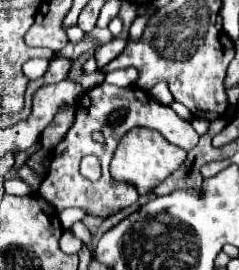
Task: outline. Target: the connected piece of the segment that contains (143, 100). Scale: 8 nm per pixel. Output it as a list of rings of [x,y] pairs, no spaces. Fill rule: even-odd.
[[[102,83],[102,85],[86,91],[84,97],[80,99],[78,111],[76,111],[76,123],[70,127],[66,137],[52,149],[52,163],[50,163],[48,175],[44,177],[38,193],[58,211],[62,211],[66,207],[80,207],[86,211],[86,215],[100,217],[100,219],[112,217],[118,211],[134,205],[138,201],[136,189],[132,189],[132,185],[114,181],[108,171],[108,165],[112,161],[112,155],[114,155],[120,139],[124,137],[124,133],[128,133],[134,127],[149,127],[160,131],[168,141],[182,147],[184,151],[190,151],[192,147],[196,147],[196,143],[200,139],[196,135],[190,119],[182,119],[168,105],[154,101],[154,97],[150,93],[146,93],[138,87],[120,89],[116,85]],[[94,131],[100,131],[104,141],[94,141],[92,139]],[[84,155],[96,155],[100,159],[102,177],[98,181],[88,181],[80,175],[78,165]]]

